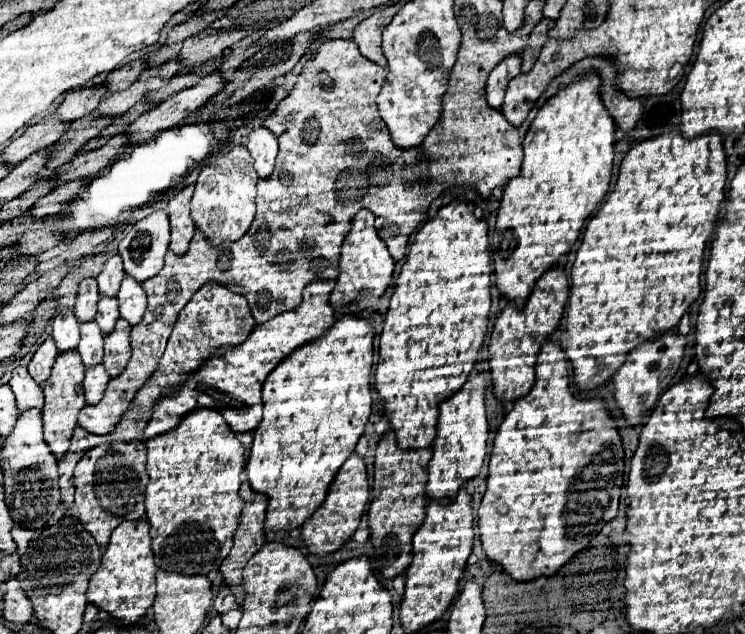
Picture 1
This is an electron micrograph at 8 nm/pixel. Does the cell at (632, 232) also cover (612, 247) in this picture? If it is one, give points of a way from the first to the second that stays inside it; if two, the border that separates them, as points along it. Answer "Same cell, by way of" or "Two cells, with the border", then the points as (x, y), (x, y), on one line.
Same cell, by way of (620, 240)

